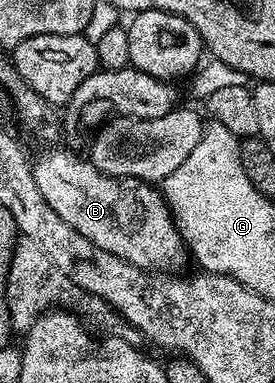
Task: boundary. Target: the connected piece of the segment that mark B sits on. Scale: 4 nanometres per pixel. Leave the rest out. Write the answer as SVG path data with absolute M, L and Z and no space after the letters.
M49 148L46 154L41 154L32 163L33 175L35 176L35 184L39 184L39 192L43 192L43 200L47 200L47 204L51 204L51 208L55 208L55 212L63 220L67 220L67 224L71 224L71 228L75 228L75 232L79 232L79 236L87 236L87 240L91 240L91 244L95 244L99 248L103 248L103 252L111 252L115 256L119 256L123 260L127 260L131 264L135 264L141 270L150 272L181 272L185 266L185 258L187 262L187 243L183 237L182 231L179 229L173 211L169 208L169 203L165 201L164 193L156 185L139 182L136 178L113 178L109 174L99 172L93 167L92 162L84 157L76 158L69 150L53 150L57 148Z

